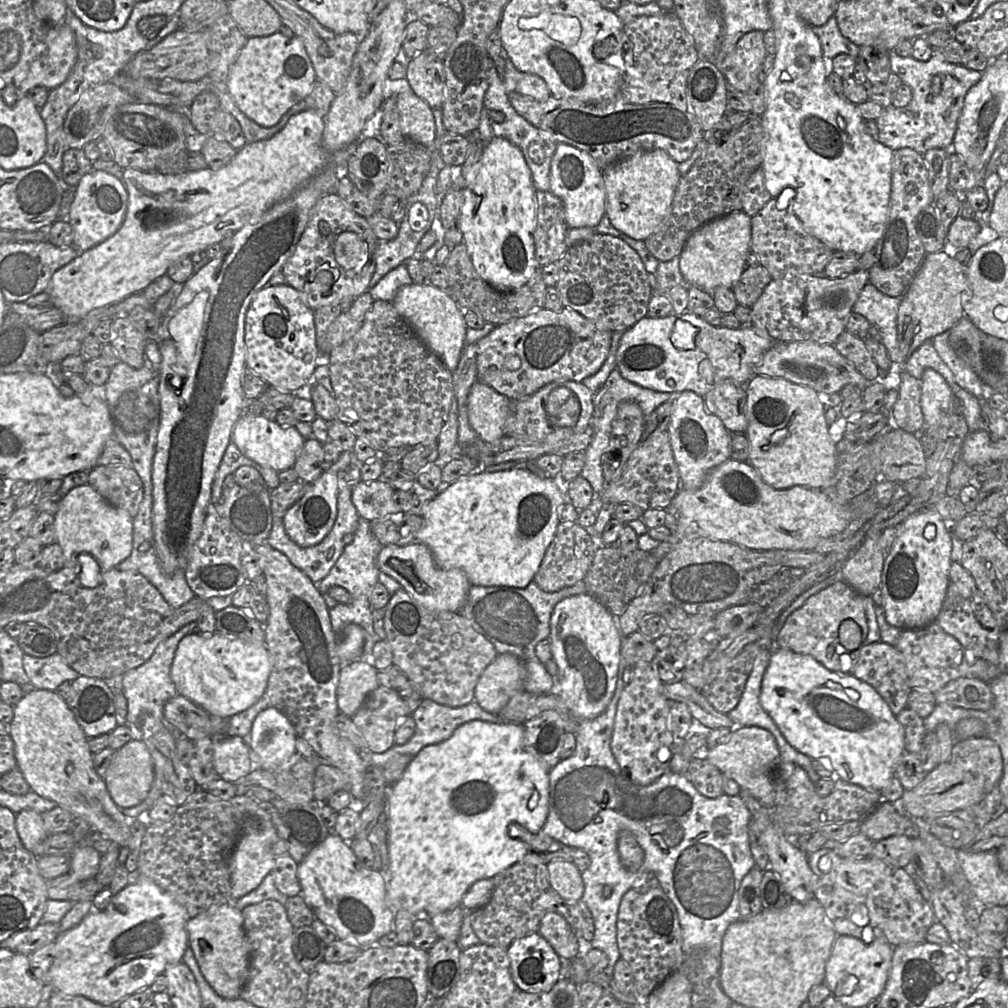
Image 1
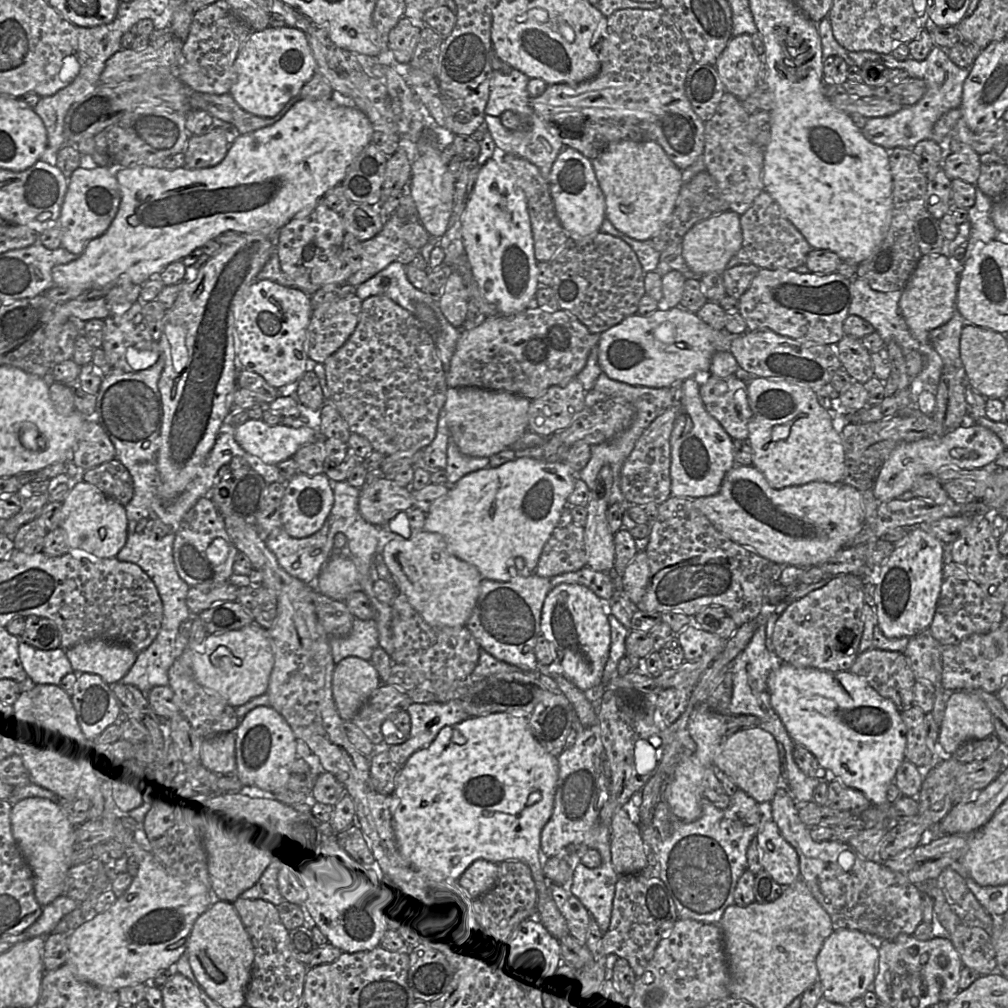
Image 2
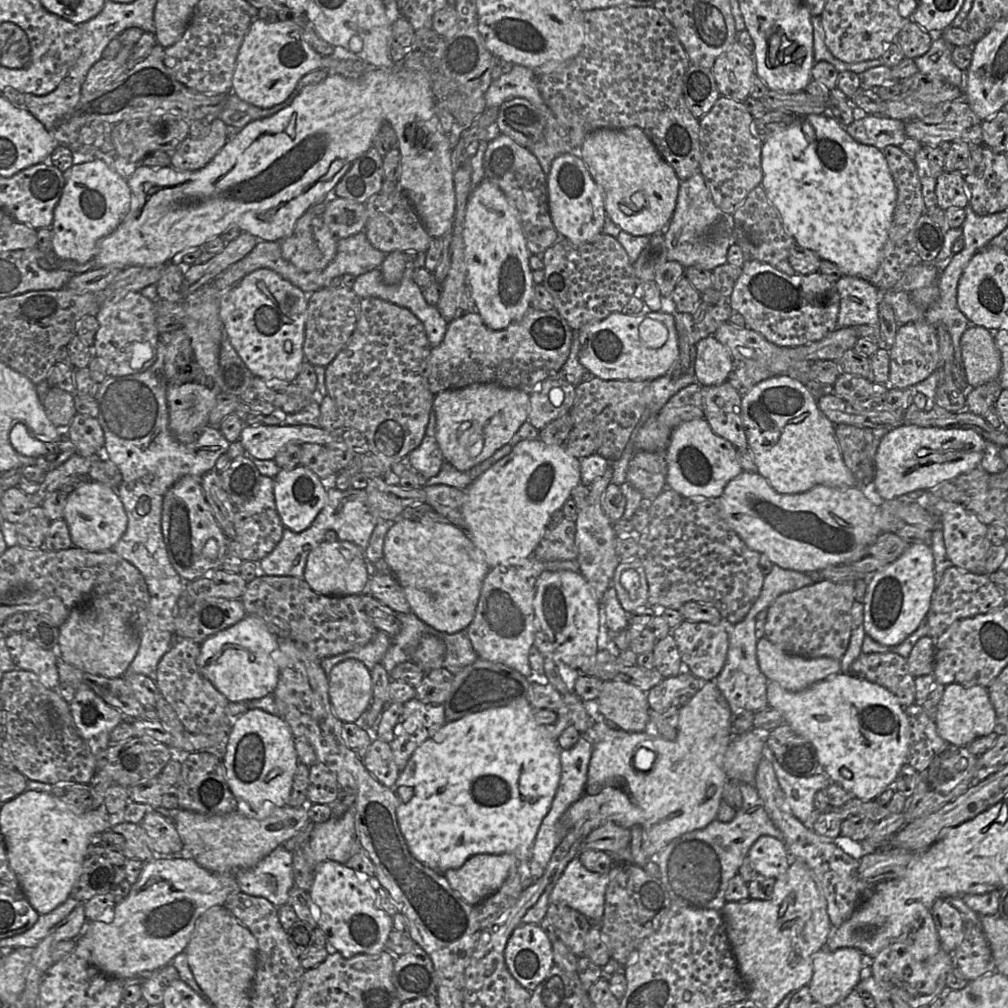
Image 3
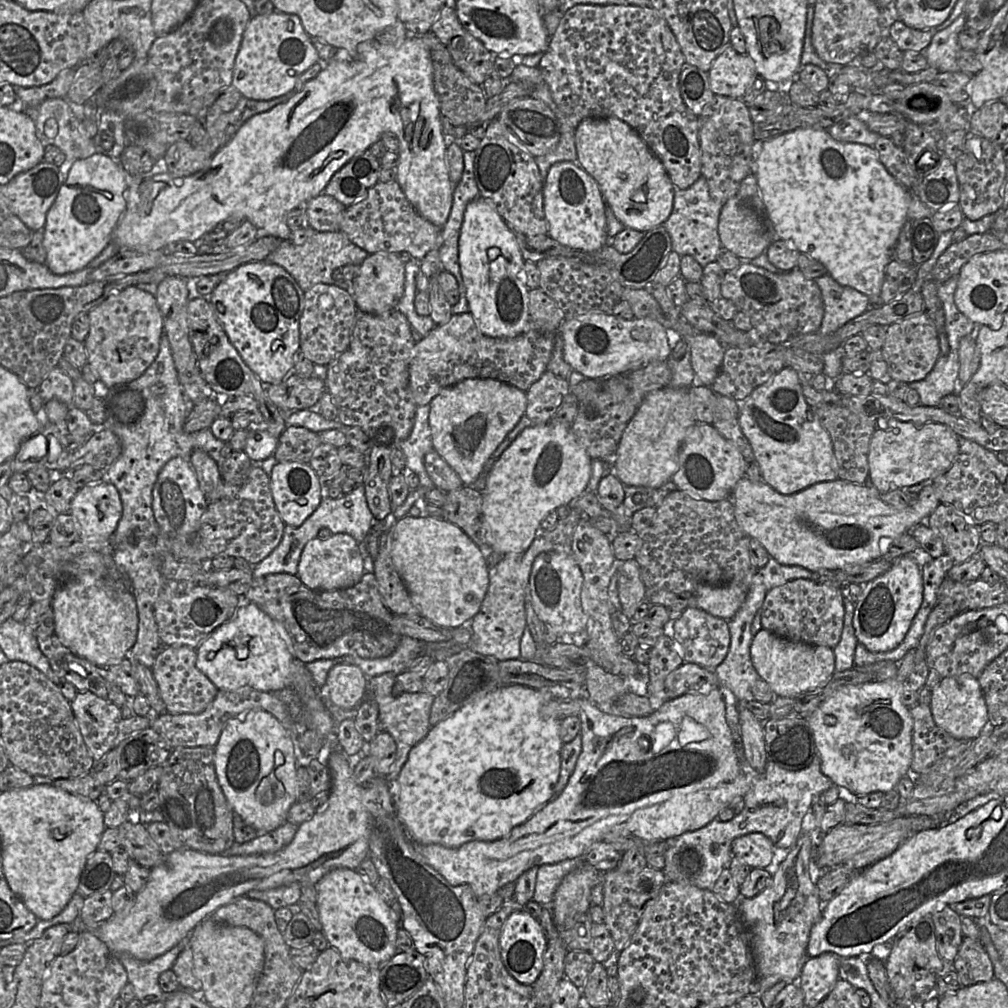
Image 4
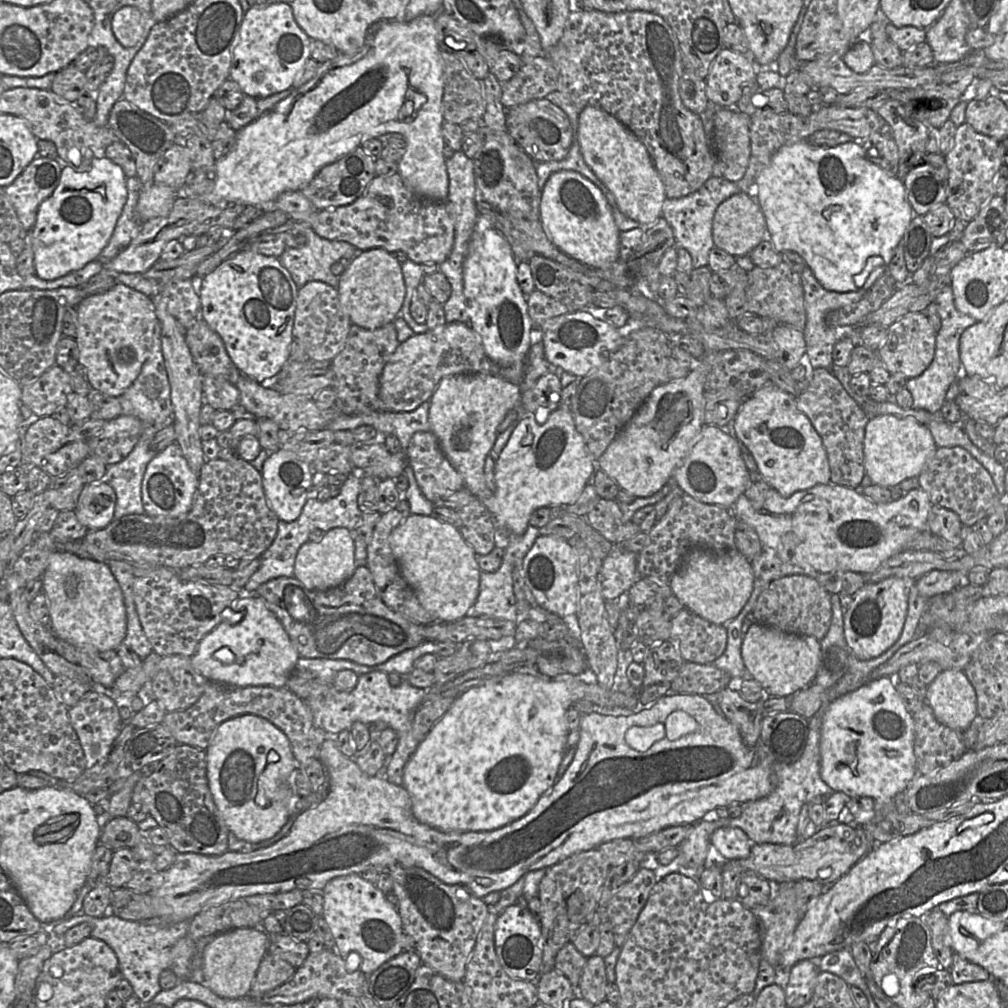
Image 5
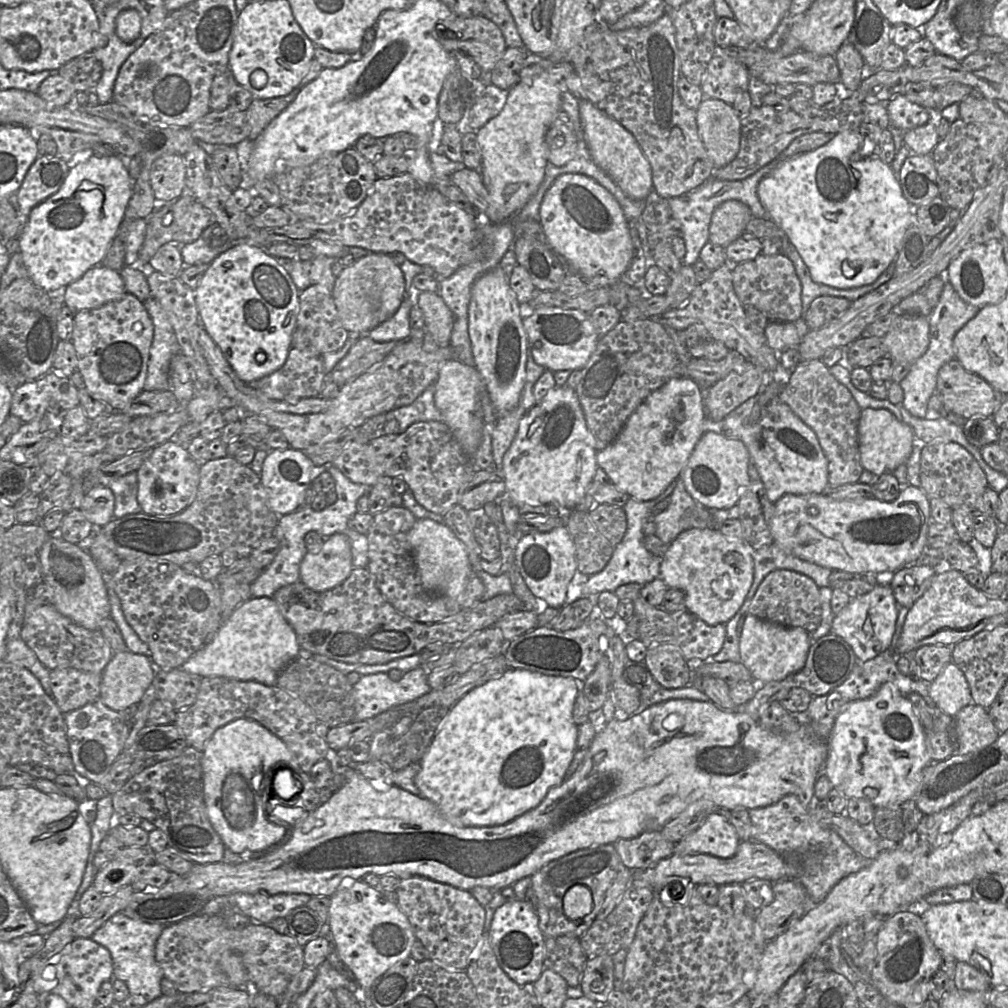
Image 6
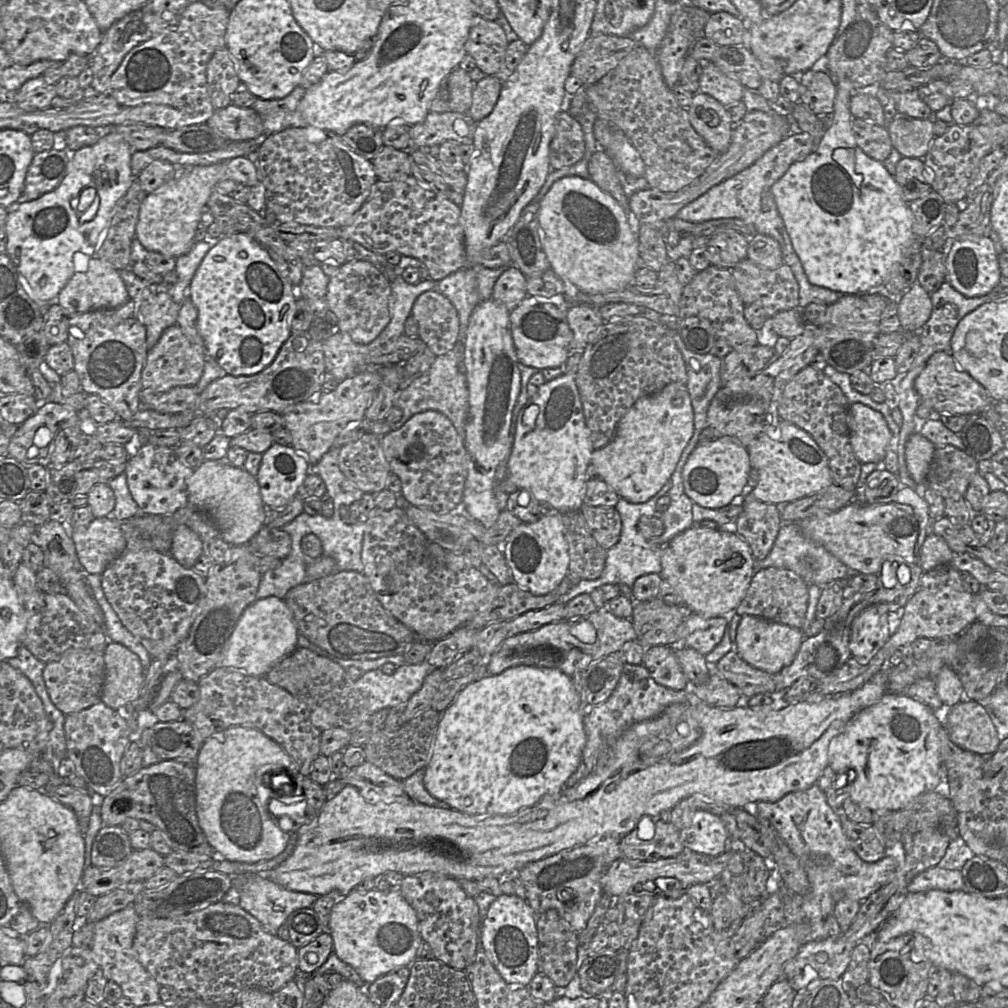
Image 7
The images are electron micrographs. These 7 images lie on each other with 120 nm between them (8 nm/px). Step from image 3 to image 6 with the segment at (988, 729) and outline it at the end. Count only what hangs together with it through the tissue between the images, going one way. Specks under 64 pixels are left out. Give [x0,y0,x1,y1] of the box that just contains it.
[929,662,973,718]

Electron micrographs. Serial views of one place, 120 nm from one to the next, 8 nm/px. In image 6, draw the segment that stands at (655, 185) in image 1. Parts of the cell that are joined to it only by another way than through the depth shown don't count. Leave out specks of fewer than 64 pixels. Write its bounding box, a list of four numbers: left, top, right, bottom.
[579,99,653,199]

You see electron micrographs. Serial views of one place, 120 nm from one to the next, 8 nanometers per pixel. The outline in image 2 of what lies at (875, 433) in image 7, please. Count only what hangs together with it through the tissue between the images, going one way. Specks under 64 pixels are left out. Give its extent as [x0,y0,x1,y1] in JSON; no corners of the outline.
[873,424,1006,502]

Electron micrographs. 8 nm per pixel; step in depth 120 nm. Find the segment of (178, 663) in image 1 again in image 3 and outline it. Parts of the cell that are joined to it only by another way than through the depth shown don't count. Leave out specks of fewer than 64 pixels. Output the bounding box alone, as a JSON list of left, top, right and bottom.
[197,614,279,702]

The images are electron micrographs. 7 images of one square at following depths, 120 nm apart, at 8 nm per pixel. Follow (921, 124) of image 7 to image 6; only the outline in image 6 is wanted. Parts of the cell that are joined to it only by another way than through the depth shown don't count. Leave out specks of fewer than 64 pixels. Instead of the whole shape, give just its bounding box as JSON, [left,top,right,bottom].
[903,110,941,154]

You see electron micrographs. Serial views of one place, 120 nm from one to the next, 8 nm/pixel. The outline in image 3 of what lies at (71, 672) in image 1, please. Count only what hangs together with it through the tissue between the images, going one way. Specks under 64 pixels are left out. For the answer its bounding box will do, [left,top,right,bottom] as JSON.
[6,632,60,691]

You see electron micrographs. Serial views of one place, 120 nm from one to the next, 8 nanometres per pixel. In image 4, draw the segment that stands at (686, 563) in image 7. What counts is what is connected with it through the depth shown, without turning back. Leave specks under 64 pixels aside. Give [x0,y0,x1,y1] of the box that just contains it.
[694,583,747,620]

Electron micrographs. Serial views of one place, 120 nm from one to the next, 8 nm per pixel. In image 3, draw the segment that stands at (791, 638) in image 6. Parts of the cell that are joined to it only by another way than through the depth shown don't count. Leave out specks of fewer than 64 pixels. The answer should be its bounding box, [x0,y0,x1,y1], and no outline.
[757,636,841,692]

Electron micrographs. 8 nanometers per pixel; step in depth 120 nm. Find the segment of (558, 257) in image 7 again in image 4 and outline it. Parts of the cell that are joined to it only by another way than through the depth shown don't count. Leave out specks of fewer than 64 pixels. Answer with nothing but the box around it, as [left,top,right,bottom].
[543,161,609,252]

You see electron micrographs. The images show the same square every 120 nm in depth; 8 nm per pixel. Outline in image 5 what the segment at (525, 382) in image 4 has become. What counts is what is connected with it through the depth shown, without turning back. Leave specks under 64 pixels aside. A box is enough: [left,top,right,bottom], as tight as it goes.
[379,323,525,412]

